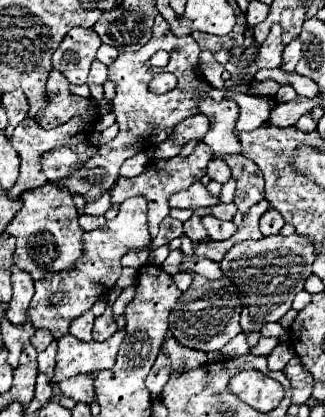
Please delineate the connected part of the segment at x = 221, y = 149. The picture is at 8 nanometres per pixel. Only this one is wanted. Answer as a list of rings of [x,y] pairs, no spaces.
[[[206,92],[198,94],[200,114],[208,116],[210,130],[204,136],[204,142],[210,146],[214,158],[224,158],[228,154],[242,154],[242,144],[238,140],[236,120],[238,120],[238,104],[234,100],[212,100]]]

